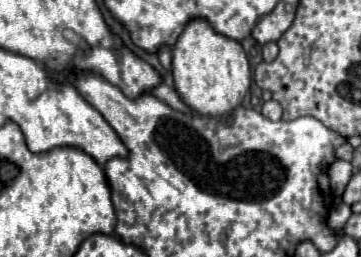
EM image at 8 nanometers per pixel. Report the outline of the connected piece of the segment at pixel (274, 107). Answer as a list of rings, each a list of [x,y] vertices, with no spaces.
[[[269,100],[263,104],[261,112],[269,118],[269,120],[281,120],[281,104],[277,104],[277,100]]]

